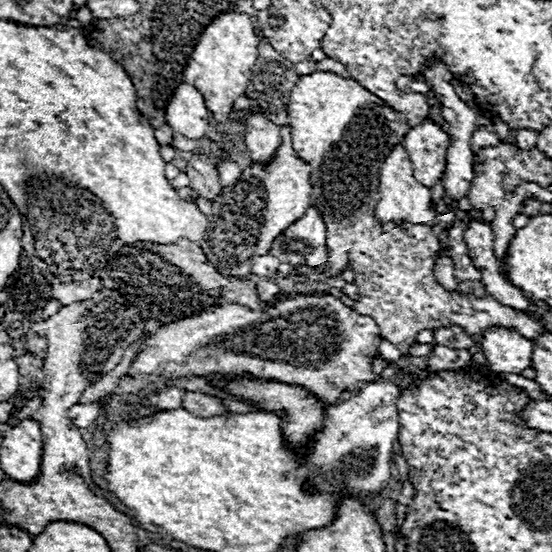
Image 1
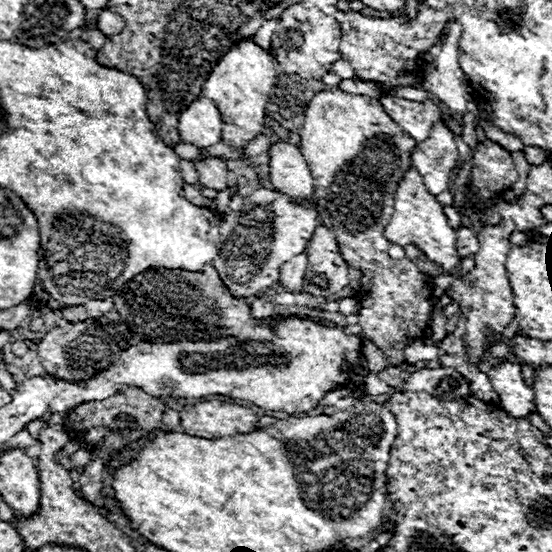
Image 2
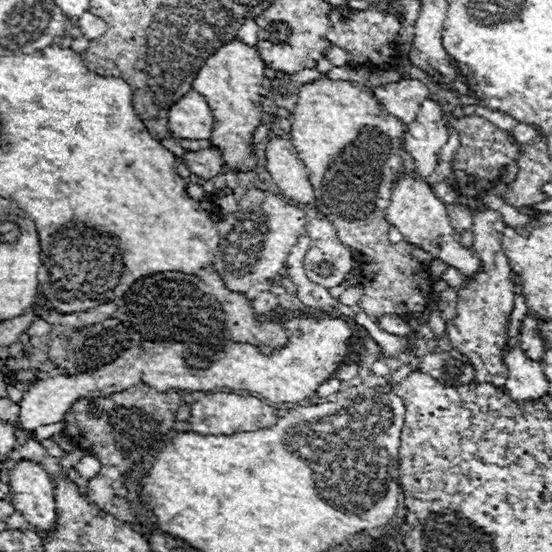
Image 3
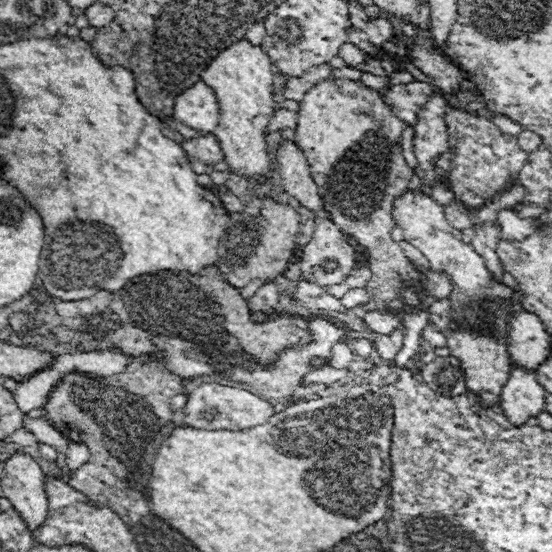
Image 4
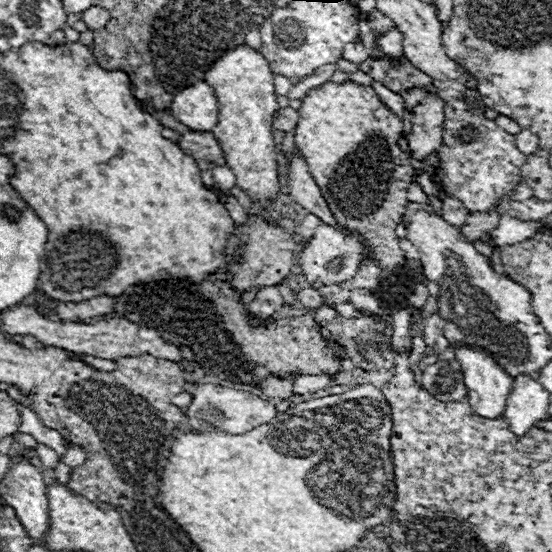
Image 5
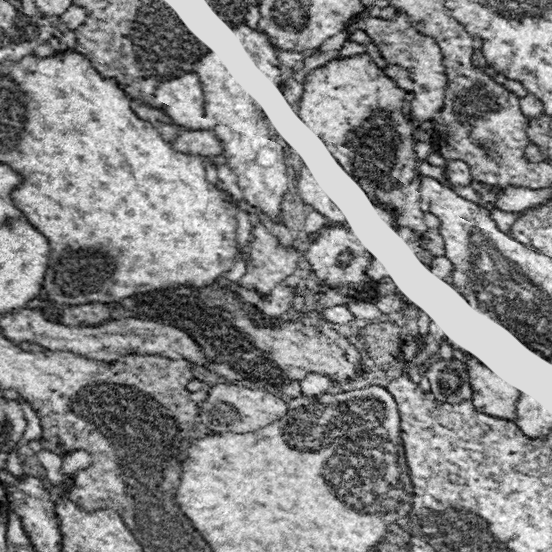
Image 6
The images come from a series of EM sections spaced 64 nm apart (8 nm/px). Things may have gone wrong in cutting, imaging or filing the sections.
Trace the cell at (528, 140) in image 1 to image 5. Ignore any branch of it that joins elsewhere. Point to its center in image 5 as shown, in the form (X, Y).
(527, 143)

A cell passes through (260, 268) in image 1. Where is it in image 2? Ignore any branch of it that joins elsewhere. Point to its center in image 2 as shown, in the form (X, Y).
(291, 276)

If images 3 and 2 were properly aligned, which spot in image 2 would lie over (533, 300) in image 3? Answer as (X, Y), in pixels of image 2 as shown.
(532, 324)

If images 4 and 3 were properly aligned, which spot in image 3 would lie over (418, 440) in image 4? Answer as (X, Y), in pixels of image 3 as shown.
(428, 438)

